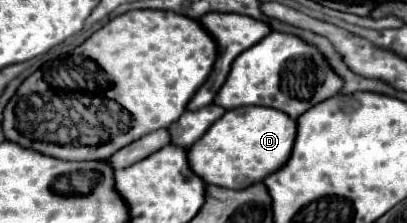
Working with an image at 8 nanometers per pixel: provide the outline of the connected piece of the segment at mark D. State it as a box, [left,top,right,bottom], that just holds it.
[189,107,297,189]

